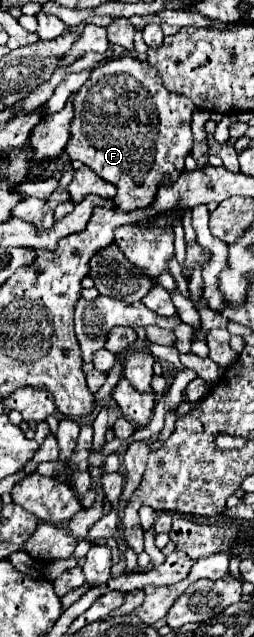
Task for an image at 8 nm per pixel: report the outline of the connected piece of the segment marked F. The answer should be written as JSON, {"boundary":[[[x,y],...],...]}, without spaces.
{"boundary":[[[120,56],[108,62],[102,62],[94,68],[86,84],[76,92],[74,100],[74,120],[70,124],[70,142],[66,154],[74,160],[80,160],[92,168],[100,178],[116,186],[116,200],[122,212],[132,212],[136,208],[148,208],[154,204],[158,186],[178,180],[184,172],[184,158],[192,150],[192,130],[190,120],[196,106],[190,98],[182,94],[168,92],[162,84],[162,78],[154,72],[148,62],[140,62],[134,56]]]}

